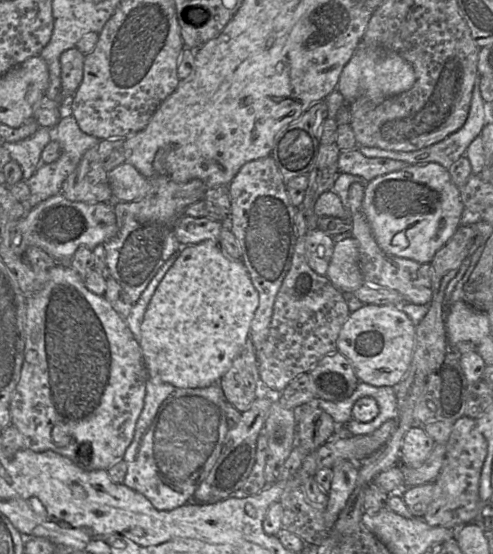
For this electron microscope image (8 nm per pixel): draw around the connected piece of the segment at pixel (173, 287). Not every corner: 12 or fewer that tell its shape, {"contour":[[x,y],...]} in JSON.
{"contour":[[206,240],[180,249],[141,324],[148,377],[219,383],[259,293]]}

